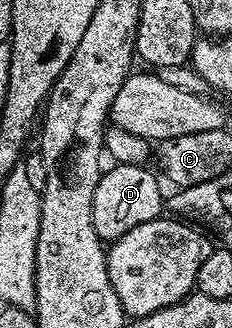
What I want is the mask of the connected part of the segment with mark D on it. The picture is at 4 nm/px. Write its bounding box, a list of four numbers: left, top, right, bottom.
[93,165,165,243]

